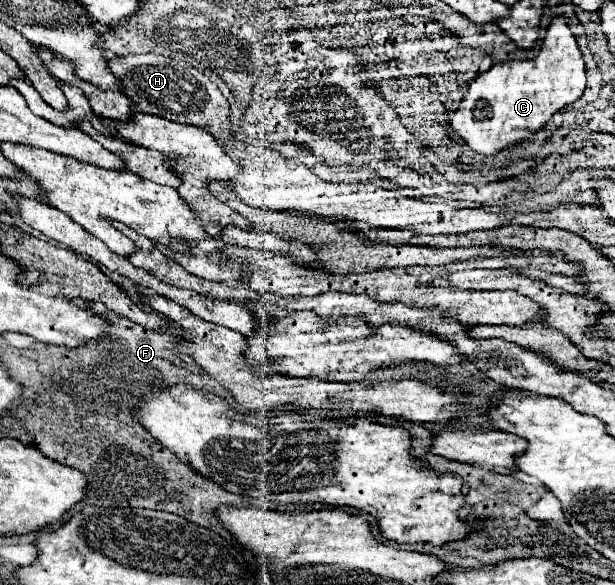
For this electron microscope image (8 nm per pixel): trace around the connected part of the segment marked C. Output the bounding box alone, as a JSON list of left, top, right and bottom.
[451,17,585,157]

